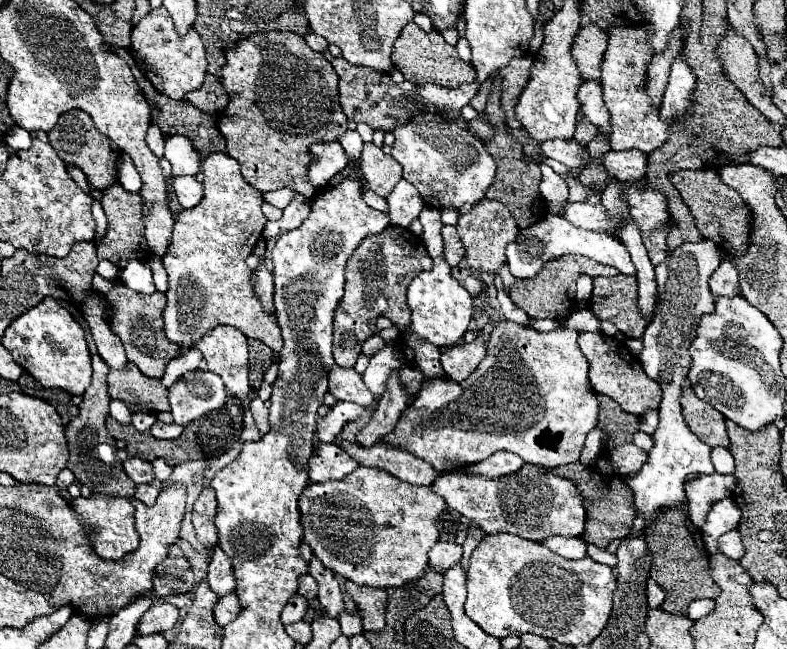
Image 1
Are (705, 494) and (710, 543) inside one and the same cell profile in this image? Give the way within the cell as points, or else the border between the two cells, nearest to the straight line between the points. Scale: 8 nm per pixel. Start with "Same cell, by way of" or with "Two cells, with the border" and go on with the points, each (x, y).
Two cells, with the border (701, 529), (701, 527), (707, 521), (707, 516), (709, 515), (712, 506), (716, 502), (723, 500), (724, 498), (731, 497)

